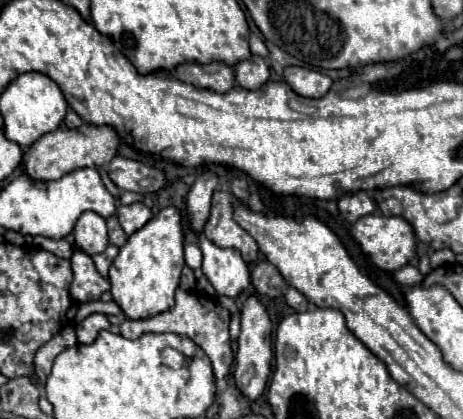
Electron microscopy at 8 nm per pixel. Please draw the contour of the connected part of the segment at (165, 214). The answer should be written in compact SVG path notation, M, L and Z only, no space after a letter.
M174 206L162 208L128 242L120 248L110 266L110 292L114 302L132 320L150 318L174 306L174 292L184 268L184 226L180 210Z

